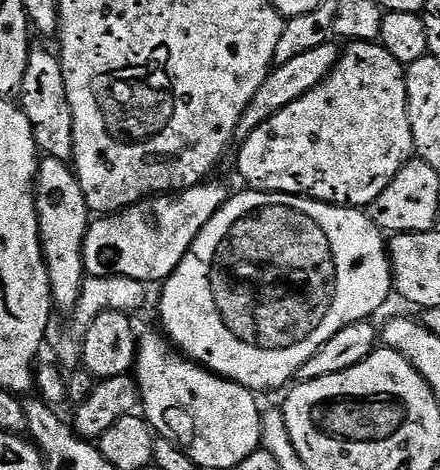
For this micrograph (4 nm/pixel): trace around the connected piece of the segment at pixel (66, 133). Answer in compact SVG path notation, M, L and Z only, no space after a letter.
M29 51L26 74L18 91L20 107L30 120L37 149L49 158L69 161L73 154L73 110L66 96L65 76L60 59L52 51Z

